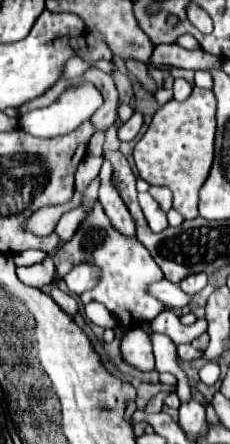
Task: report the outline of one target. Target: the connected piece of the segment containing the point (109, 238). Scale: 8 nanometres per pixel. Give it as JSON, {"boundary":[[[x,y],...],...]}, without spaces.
{"boundary":[[[98,202],[92,206],[88,220],[84,220],[84,224],[78,228],[78,232],[70,242],[66,242],[54,256],[48,256],[40,264],[18,266],[16,274],[24,284],[42,288],[42,284],[50,284],[52,280],[64,278],[68,270],[80,262],[90,262],[102,268],[102,280],[96,284],[96,288],[80,295],[83,304],[86,305],[92,300],[102,302],[112,314],[116,314],[118,322],[126,328],[136,328],[142,320],[154,320],[164,310],[164,304],[146,292],[150,282],[164,278],[162,270],[158,270],[158,264],[154,262],[150,252],[136,238],[134,240],[124,238],[112,228],[110,220],[106,218]]]}

